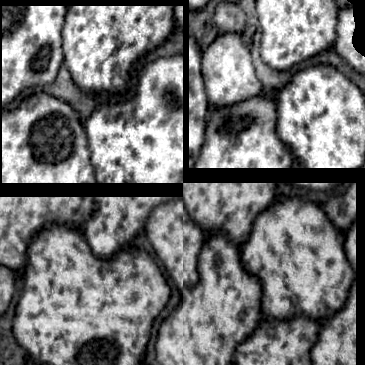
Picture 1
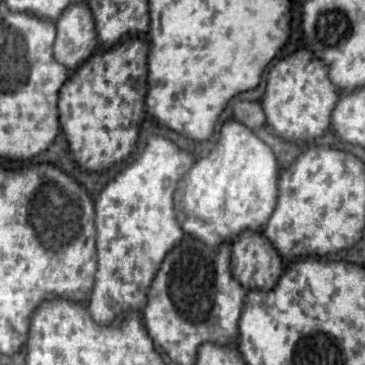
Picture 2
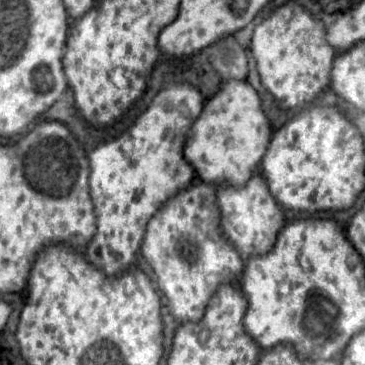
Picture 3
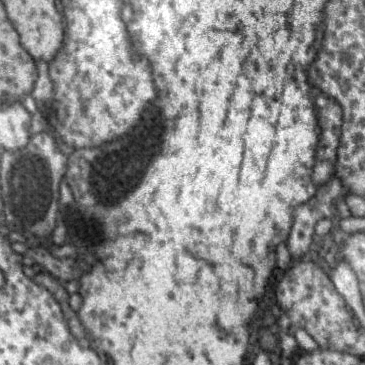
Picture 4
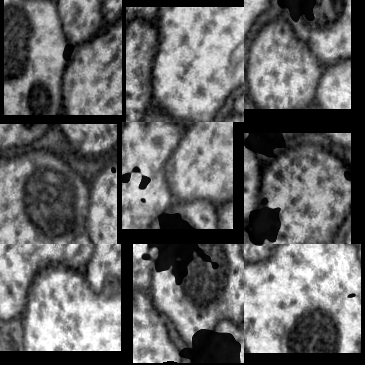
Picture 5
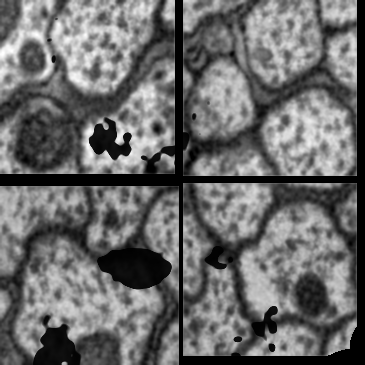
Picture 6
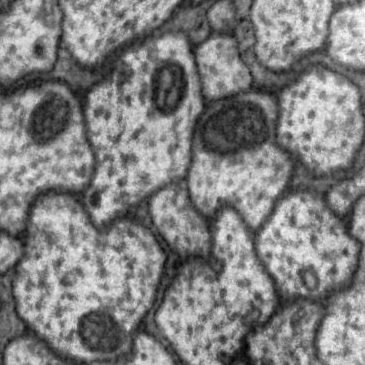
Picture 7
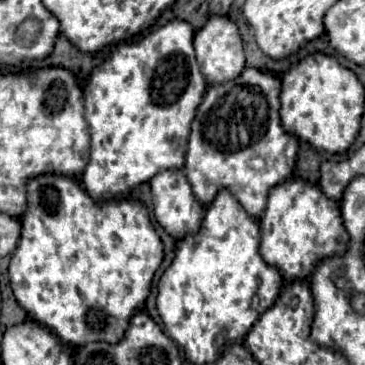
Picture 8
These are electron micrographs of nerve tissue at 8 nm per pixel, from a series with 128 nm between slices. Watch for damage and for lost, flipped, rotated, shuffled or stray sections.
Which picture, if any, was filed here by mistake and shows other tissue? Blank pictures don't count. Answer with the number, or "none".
4

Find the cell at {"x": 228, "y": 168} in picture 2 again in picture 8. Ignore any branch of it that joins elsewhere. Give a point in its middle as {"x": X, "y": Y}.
{"x": 219, "y": 49}

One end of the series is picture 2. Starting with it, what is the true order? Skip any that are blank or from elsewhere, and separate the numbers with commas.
2, 5, 3, 6, 1, 7, 8

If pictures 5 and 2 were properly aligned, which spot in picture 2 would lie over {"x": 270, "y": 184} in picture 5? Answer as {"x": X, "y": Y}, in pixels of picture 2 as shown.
{"x": 284, "y": 173}

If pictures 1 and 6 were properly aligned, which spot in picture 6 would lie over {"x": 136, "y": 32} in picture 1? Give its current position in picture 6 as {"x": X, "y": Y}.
{"x": 126, "y": 18}

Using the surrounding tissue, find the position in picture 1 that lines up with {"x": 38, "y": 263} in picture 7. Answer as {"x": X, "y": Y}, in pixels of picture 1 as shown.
{"x": 38, "y": 277}

